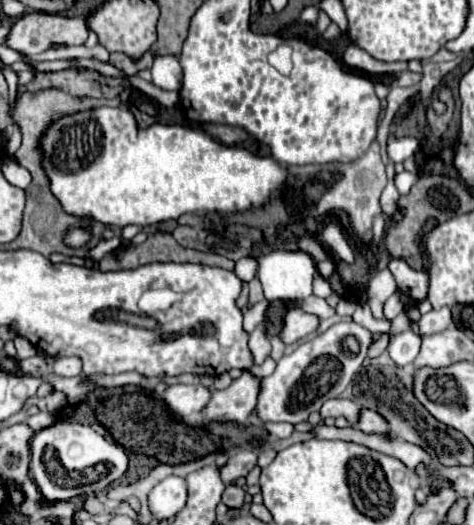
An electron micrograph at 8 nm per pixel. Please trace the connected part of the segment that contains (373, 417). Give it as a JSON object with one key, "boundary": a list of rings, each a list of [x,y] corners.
{"boundary":[[[361,409],[359,419],[355,423],[349,423],[345,417],[339,417],[335,421],[335,425],[337,427],[353,427],[353,429],[359,429],[359,431],[369,433],[369,435],[389,435],[391,433],[389,421],[373,409]]]}

